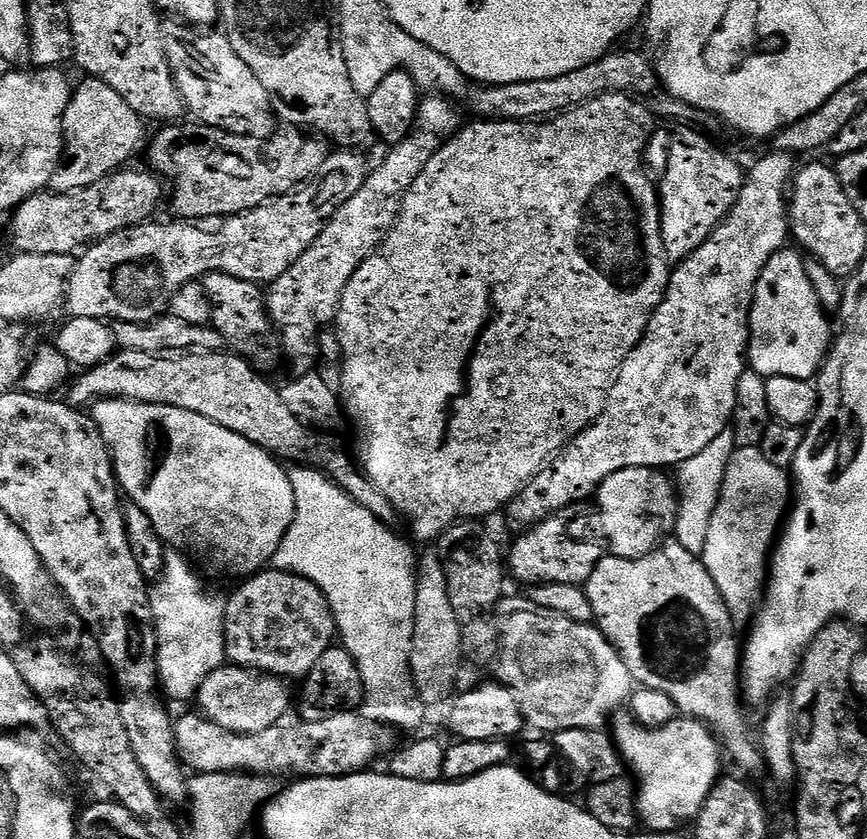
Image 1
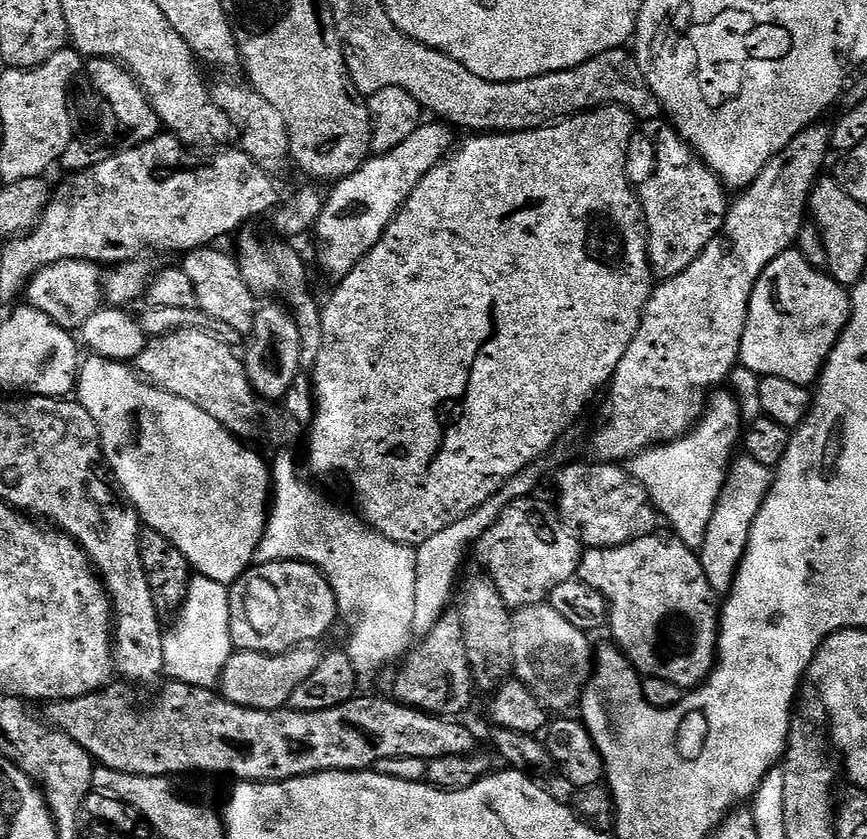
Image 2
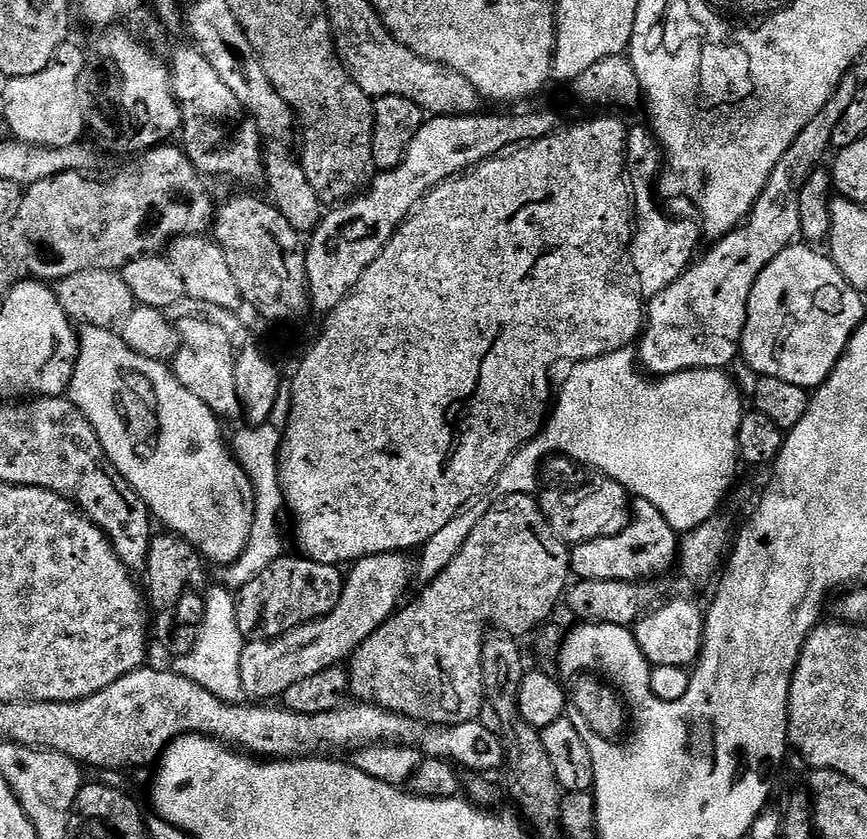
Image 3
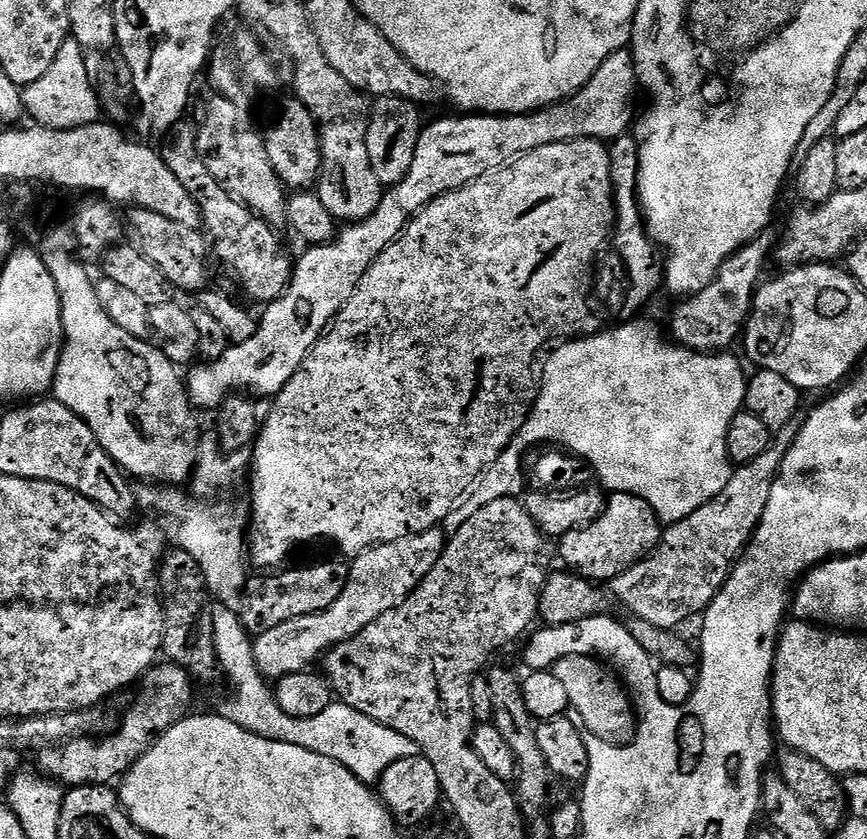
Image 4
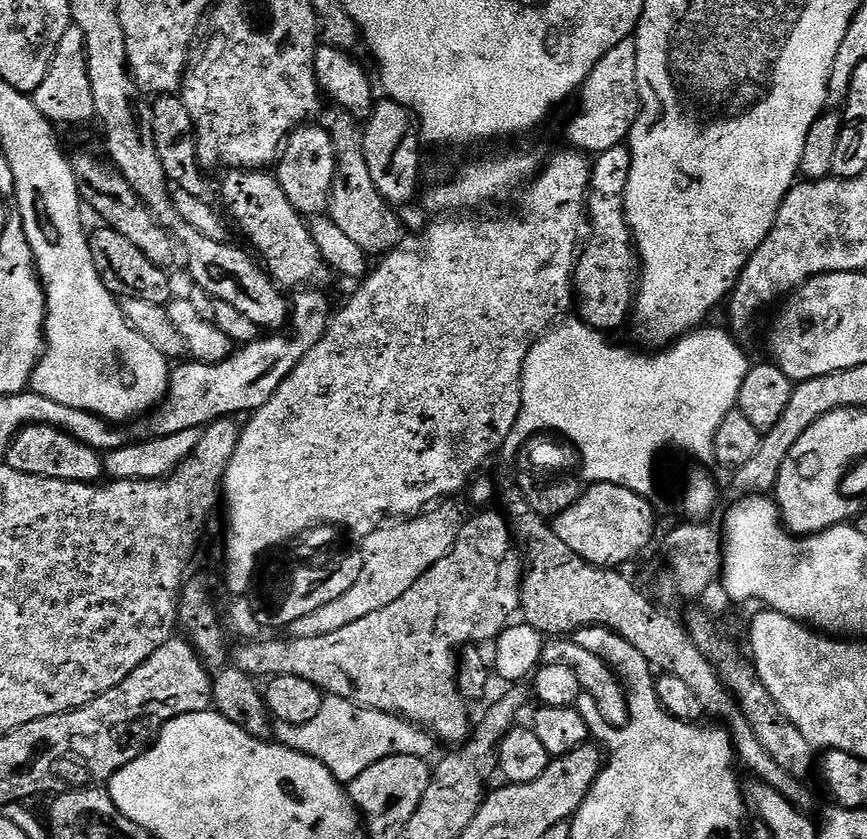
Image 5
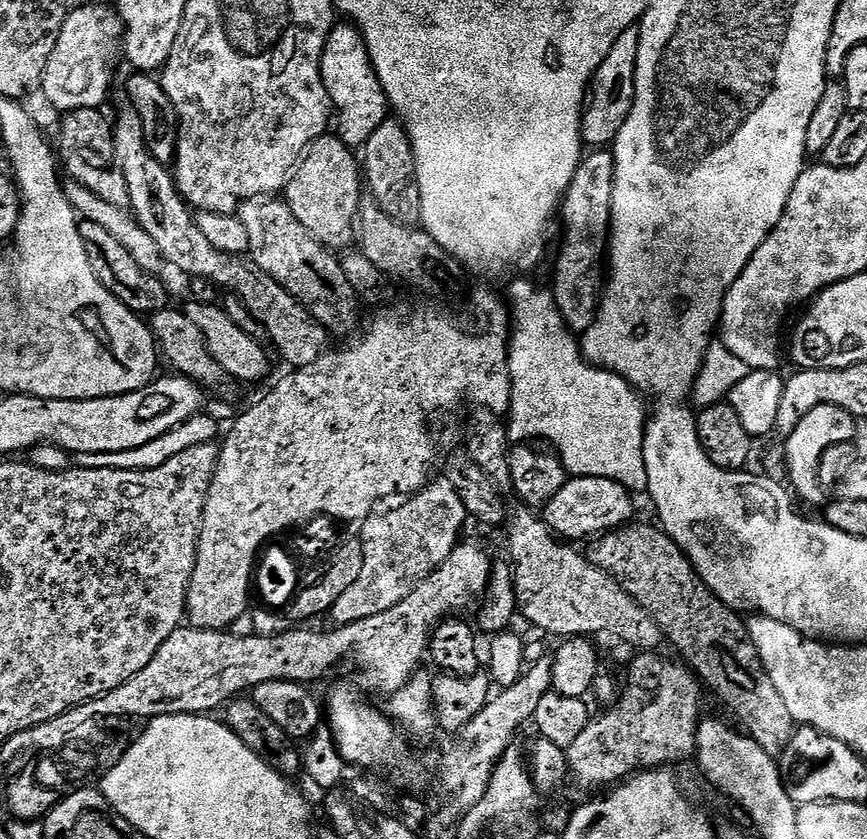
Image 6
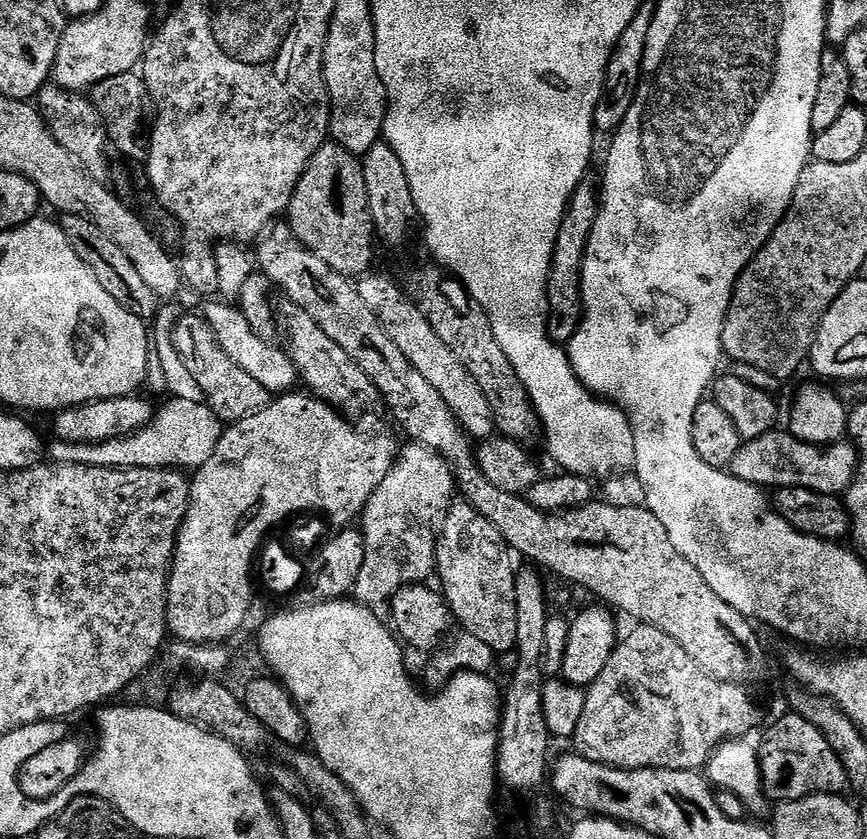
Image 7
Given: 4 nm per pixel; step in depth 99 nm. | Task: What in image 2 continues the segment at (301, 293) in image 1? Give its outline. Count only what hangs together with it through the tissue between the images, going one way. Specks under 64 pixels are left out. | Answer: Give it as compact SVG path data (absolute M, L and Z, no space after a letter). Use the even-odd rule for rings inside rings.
M268 302L257 307L253 326L247 337L248 349L242 352L246 378L250 378L250 386L262 399L269 402L284 402L287 392L302 376L300 363L300 335L296 325L296 317L283 303Z

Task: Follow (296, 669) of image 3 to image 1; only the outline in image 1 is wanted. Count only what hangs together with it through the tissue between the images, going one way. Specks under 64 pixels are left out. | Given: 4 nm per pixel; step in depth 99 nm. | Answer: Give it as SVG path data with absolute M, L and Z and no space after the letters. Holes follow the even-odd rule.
M221 666L218 670L214 670L206 678L206 682L202 682L198 693L199 711L207 716L209 720L222 726L231 732L241 732L249 736L250 734L258 734L262 730L270 730L277 727L281 723L280 720L288 712L288 707L293 707L294 696L288 693L288 688L283 679L279 676L269 676L265 673L255 671L250 668L237 668L235 666Z

